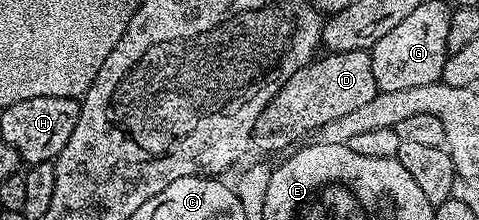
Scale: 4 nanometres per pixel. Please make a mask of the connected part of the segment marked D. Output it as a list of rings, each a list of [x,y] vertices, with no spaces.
[[[352,50],[319,55],[312,63],[296,70],[296,74],[282,84],[270,105],[262,111],[254,127],[253,147],[262,152],[289,149],[299,143],[297,140],[301,136],[308,135],[310,131],[311,135],[328,122],[364,106],[376,98],[378,92],[369,51]]]

